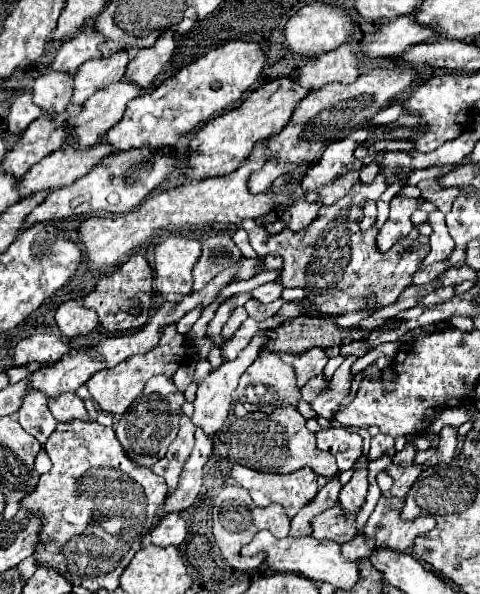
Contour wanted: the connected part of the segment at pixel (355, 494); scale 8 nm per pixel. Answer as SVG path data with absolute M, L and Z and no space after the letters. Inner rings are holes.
M357 470L339 492L339 504L345 516L355 516L365 504L365 496L367 496L367 470Z

